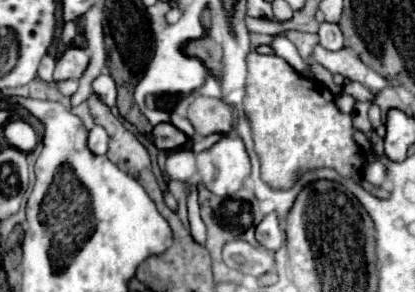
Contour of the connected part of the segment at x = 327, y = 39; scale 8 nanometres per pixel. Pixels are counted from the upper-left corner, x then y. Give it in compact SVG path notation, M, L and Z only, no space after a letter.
M323 22L319 28L319 40L321 40L321 46L327 50L341 50L343 48L343 32L337 24Z

